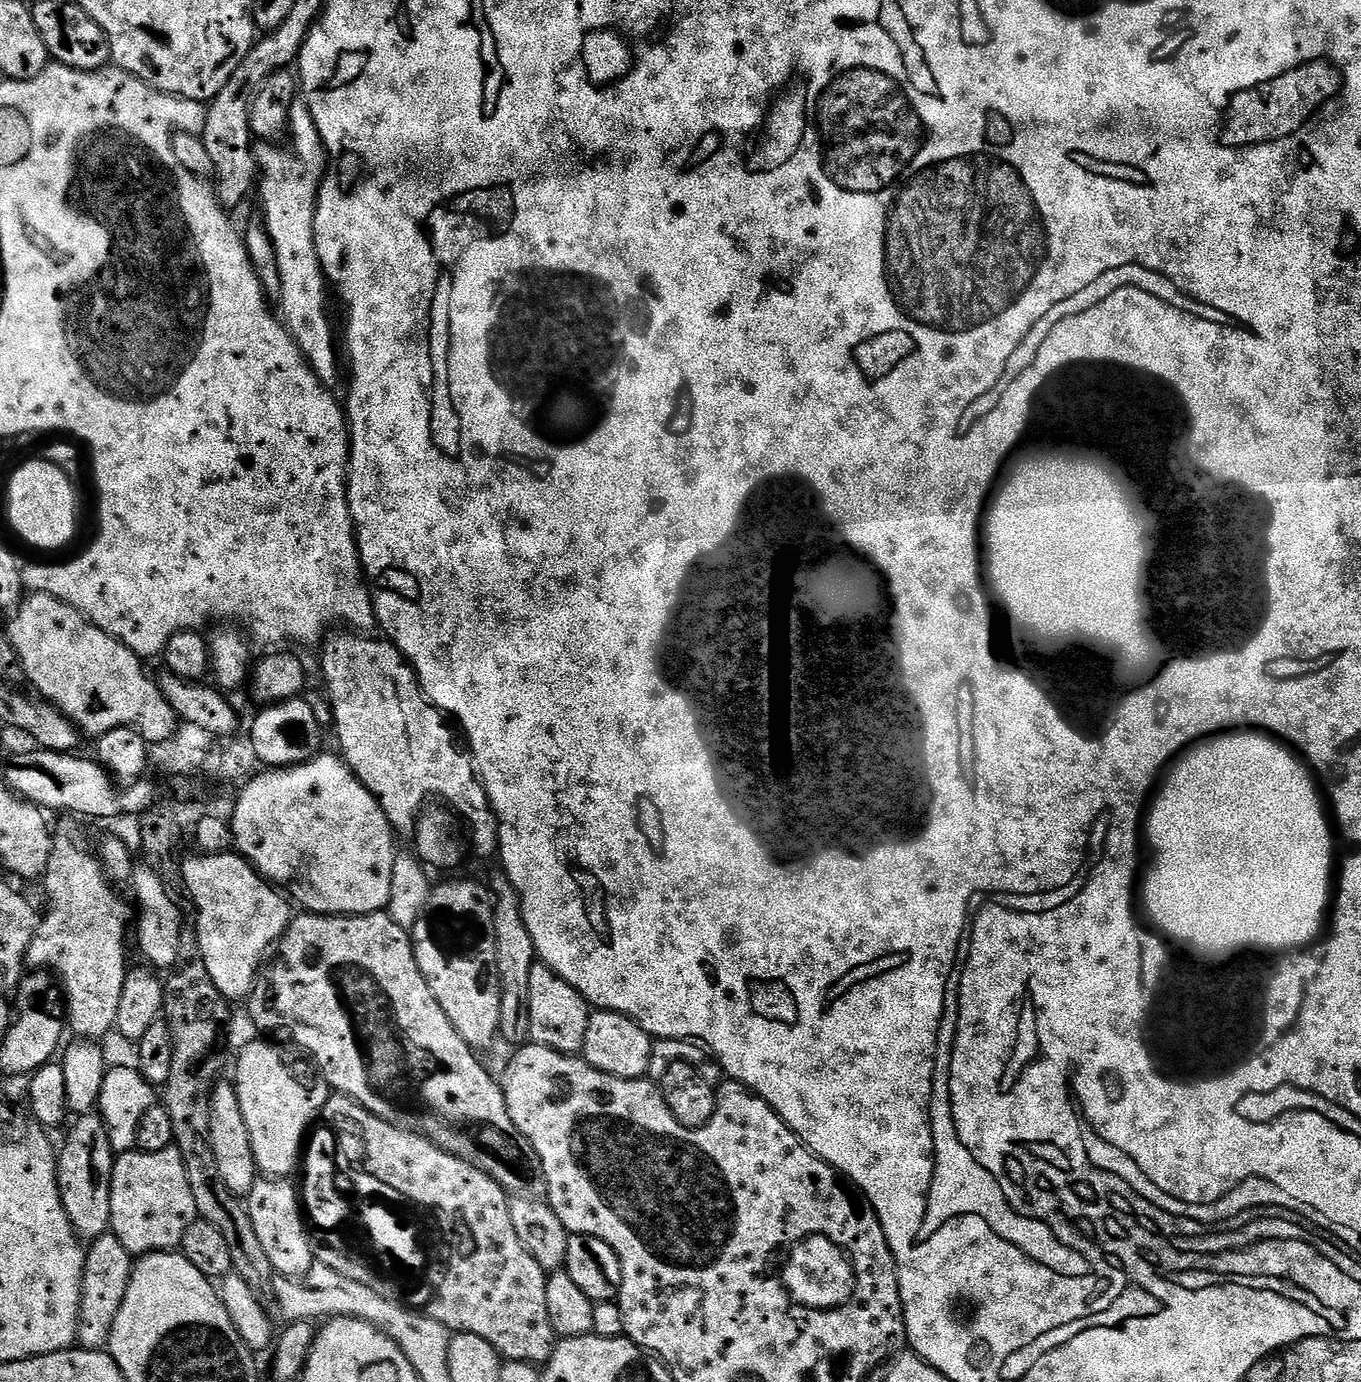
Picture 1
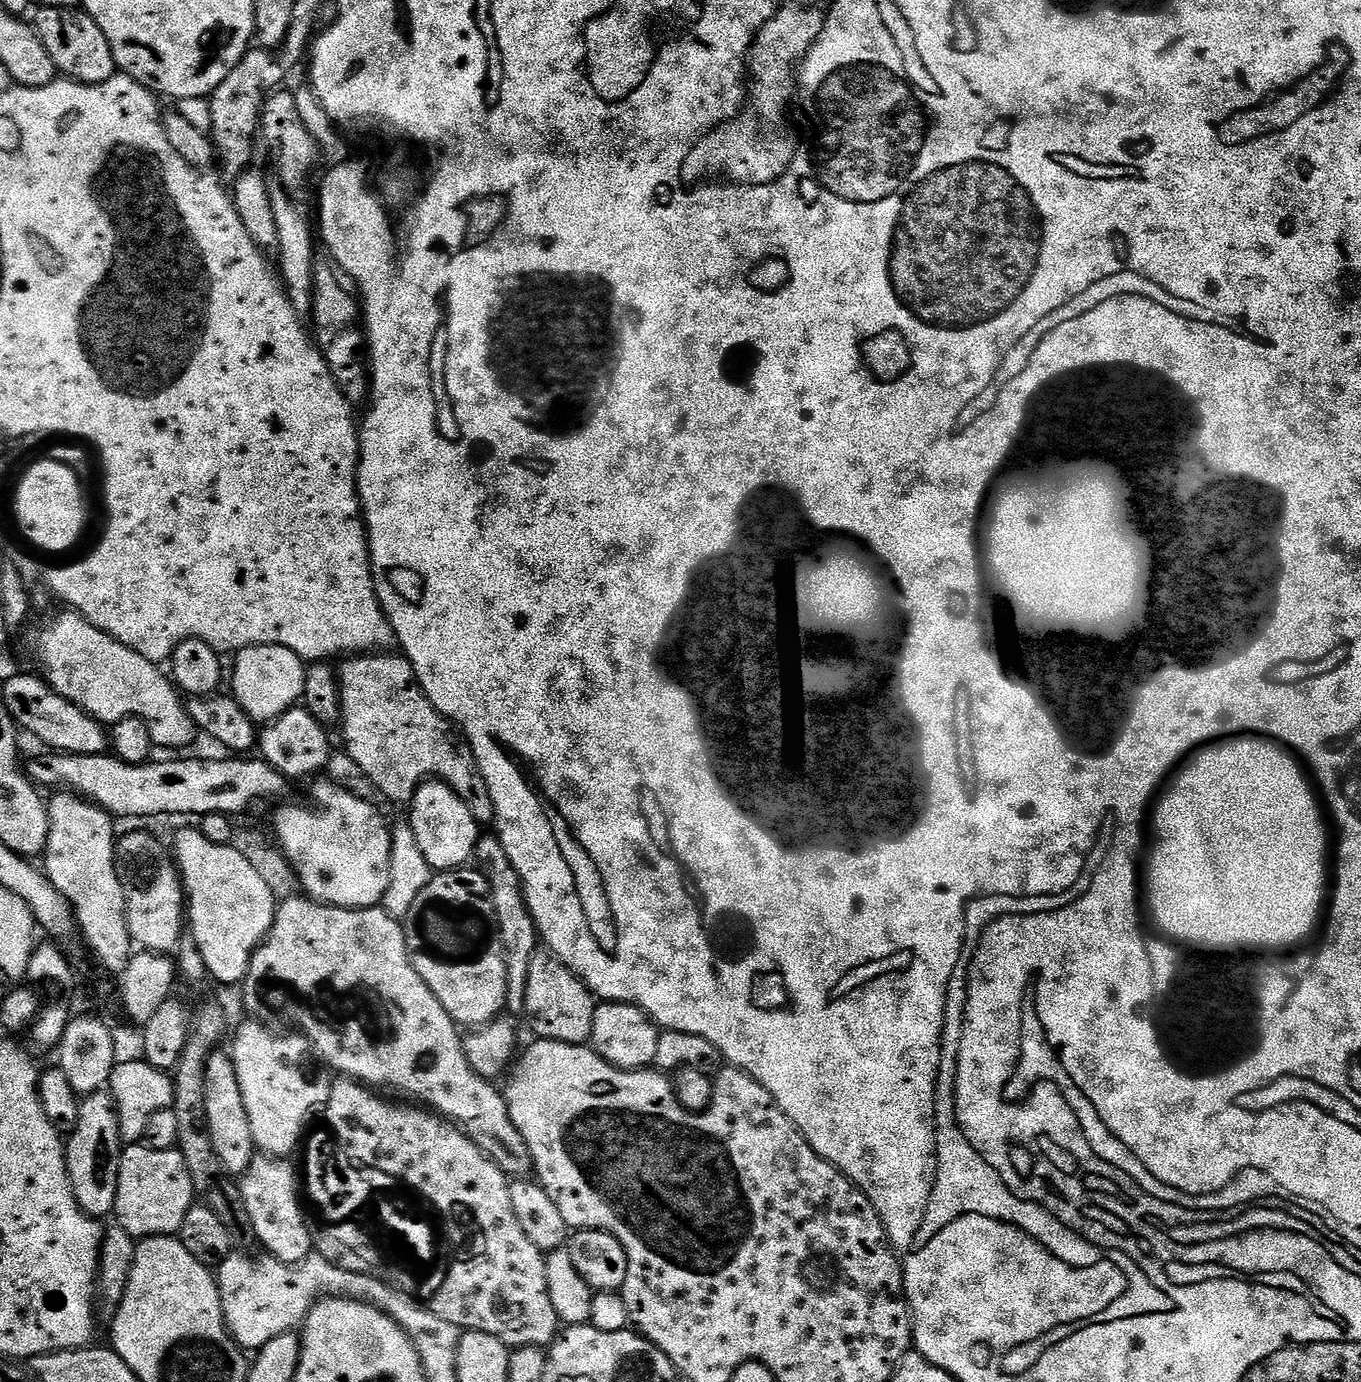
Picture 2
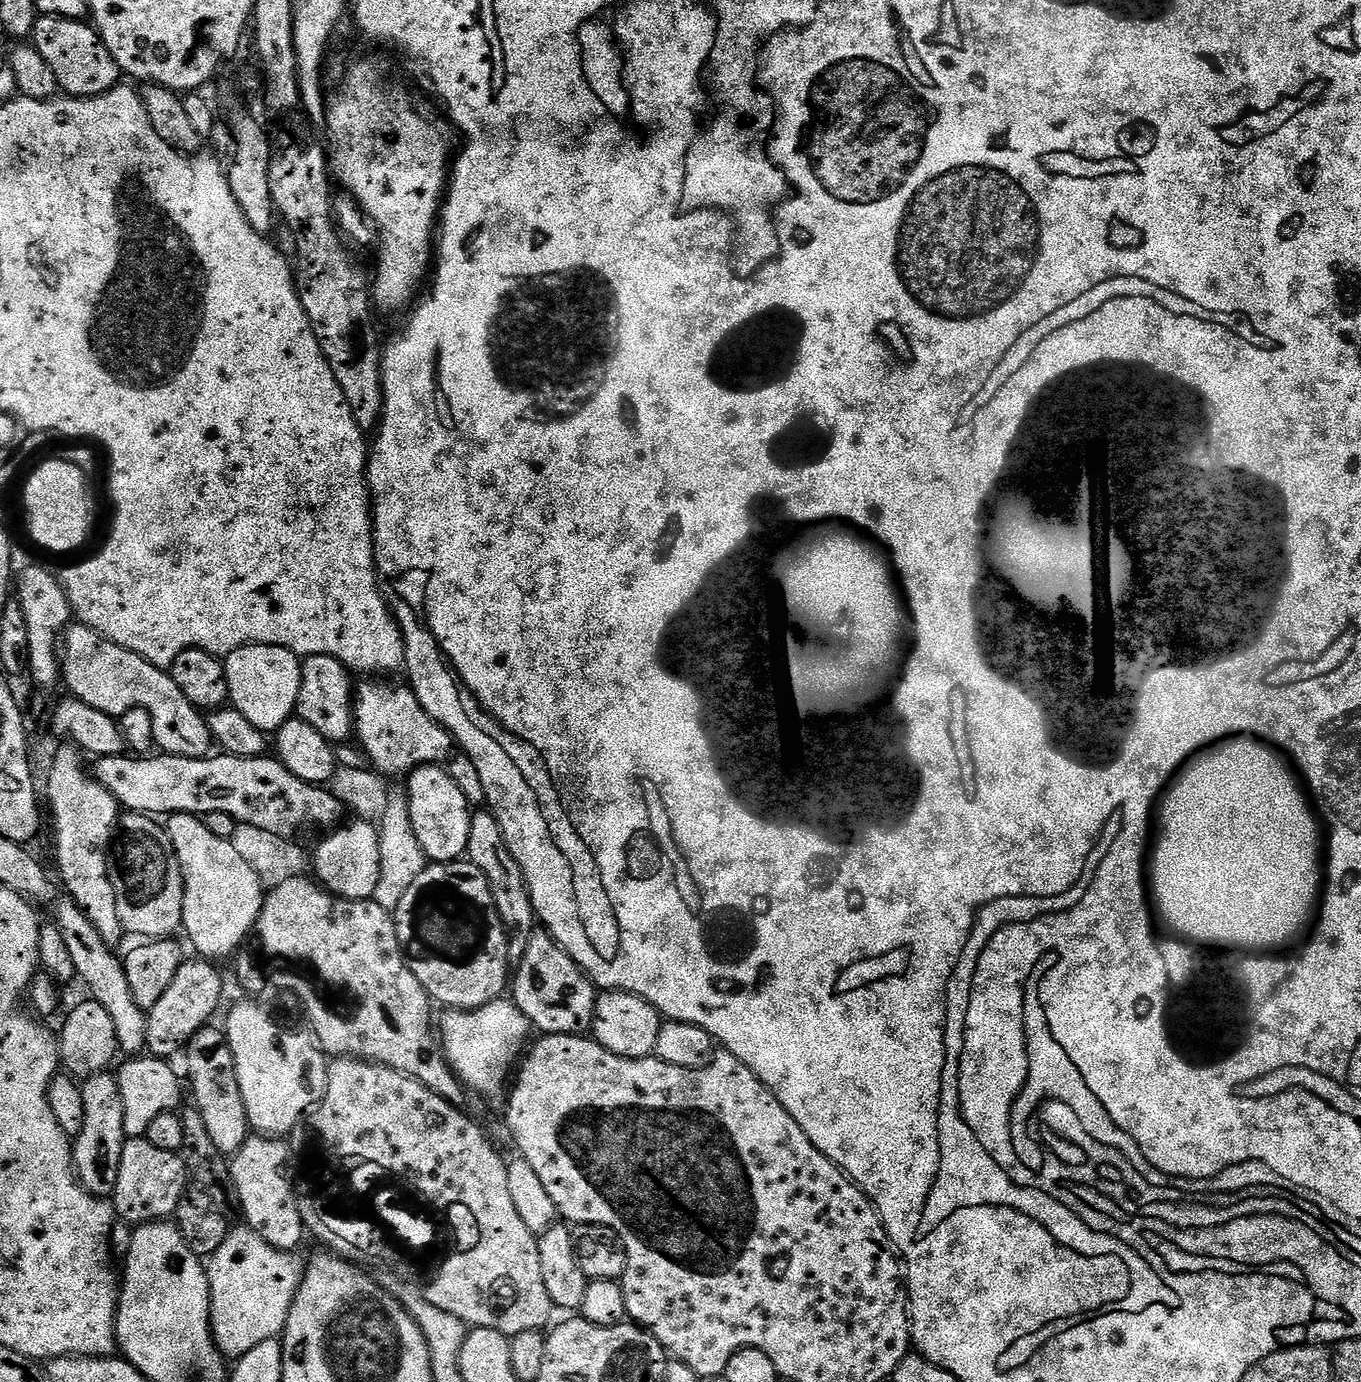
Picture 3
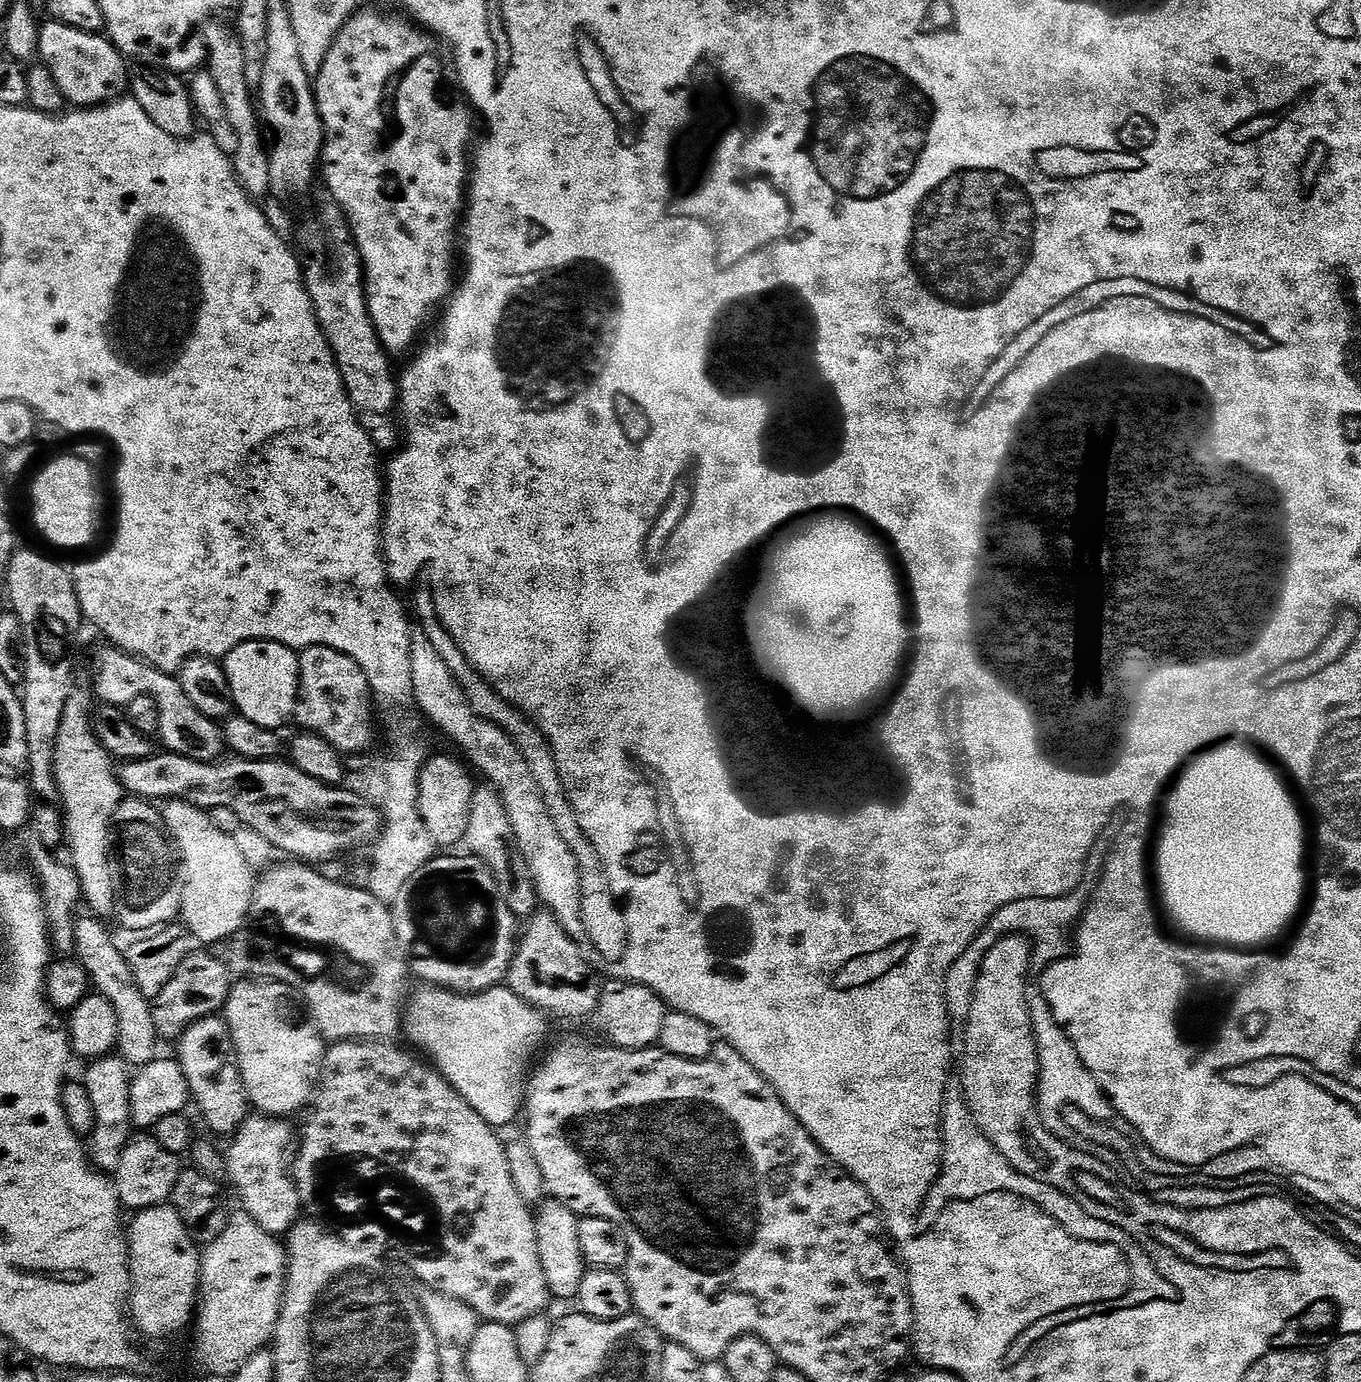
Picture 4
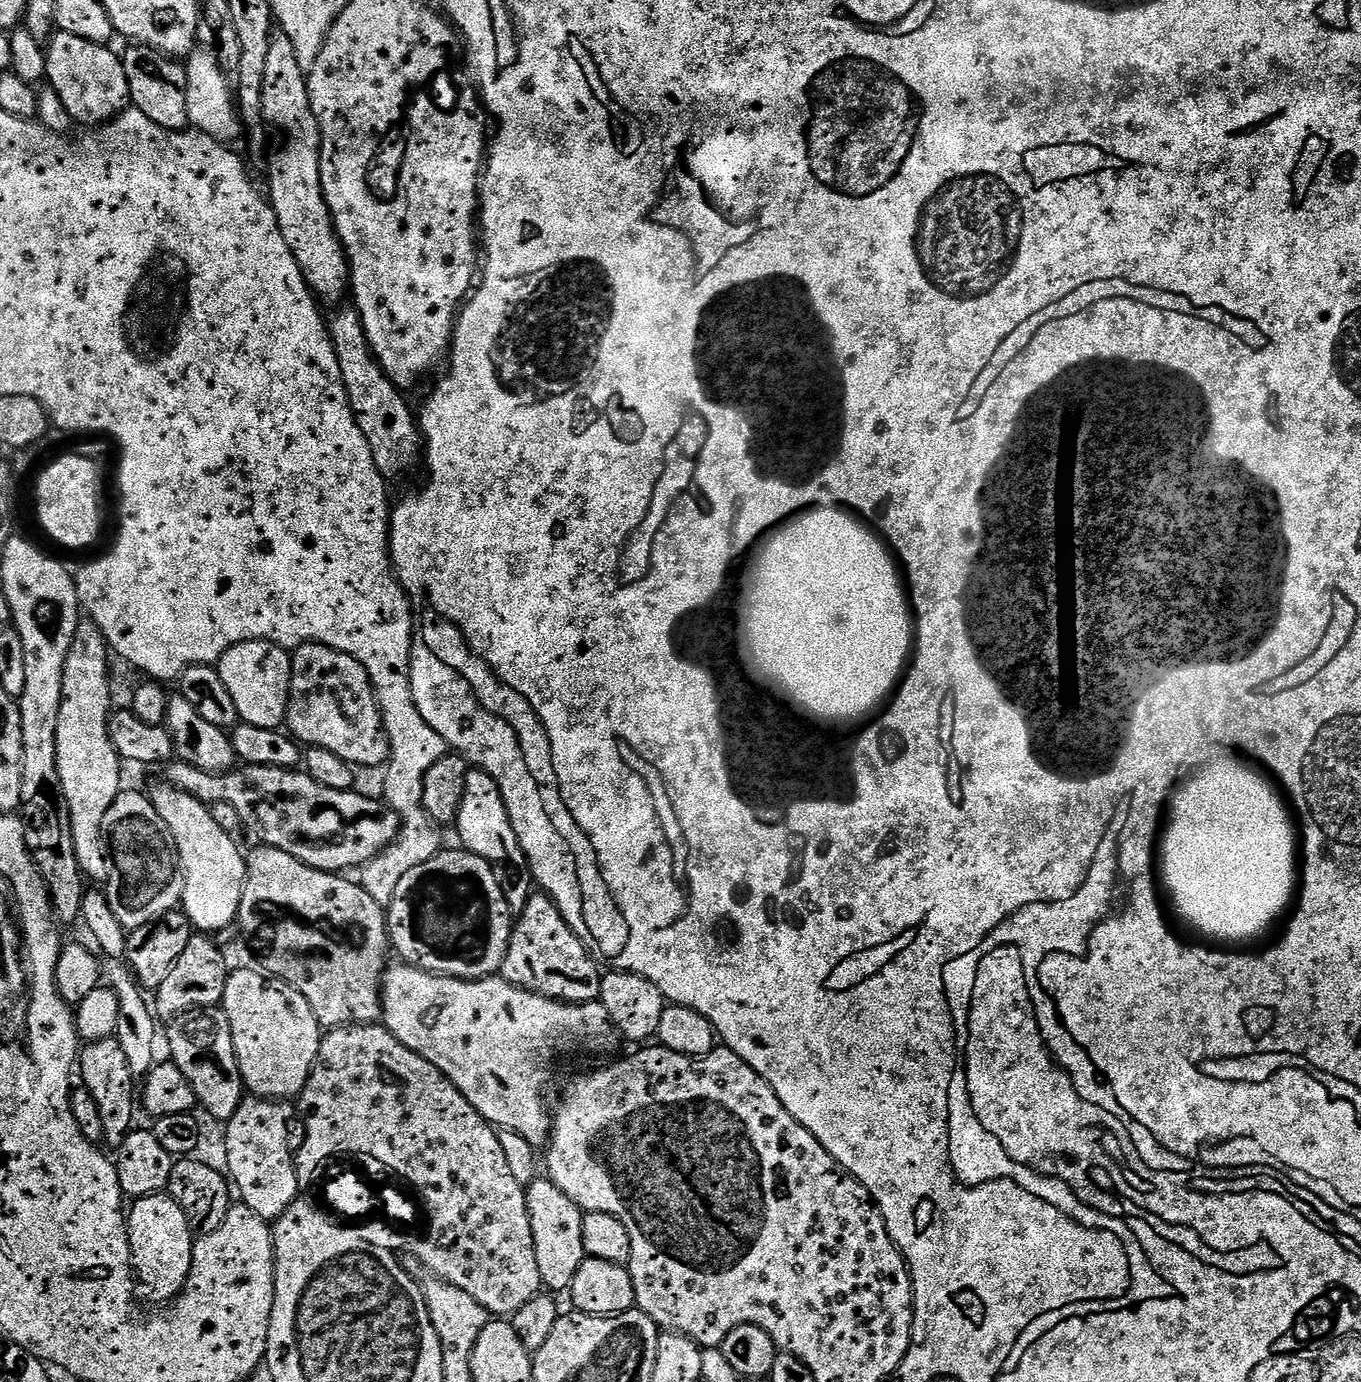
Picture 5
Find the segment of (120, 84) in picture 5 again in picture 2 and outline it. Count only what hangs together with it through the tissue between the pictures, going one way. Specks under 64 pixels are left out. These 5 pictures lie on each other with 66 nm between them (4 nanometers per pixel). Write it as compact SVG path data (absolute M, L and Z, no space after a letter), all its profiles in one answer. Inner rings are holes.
M42 8L35 13L34 27L42 46L46 46L46 54L54 58L57 73L79 84L101 84L117 75L114 54L110 50L110 42L106 42L106 34L80 8Z

